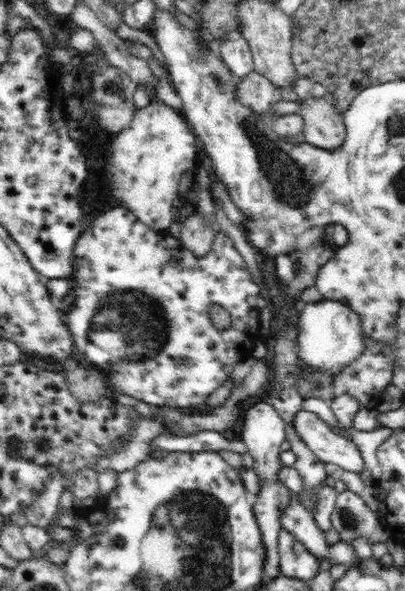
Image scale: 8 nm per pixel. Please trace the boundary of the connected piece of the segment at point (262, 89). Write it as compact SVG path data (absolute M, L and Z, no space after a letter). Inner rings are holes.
M253 71L238 80L237 98L248 109L264 115L278 99L277 87L267 76Z

